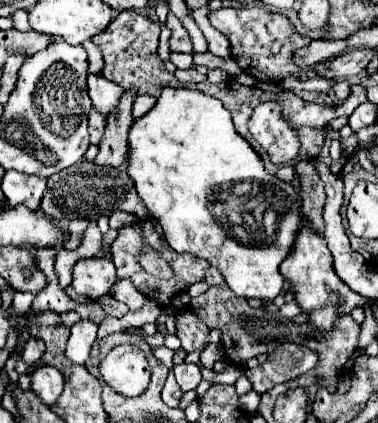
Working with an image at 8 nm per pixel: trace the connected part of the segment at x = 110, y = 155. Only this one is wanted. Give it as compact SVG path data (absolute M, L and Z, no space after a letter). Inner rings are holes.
M125 90L115 106L115 110L107 116L105 132L99 142L99 154L95 158L97 166L121 166L127 154L127 130L133 124L133 102L137 94Z

